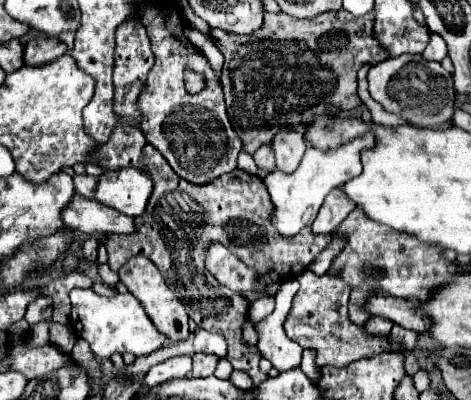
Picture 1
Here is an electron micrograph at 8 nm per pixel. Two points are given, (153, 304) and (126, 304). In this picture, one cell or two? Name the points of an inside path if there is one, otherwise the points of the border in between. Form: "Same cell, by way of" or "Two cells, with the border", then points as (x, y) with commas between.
Two cells, with the border (128, 292), (140, 301), (142, 308), (150, 317), (157, 331), (165, 336), (166, 344)

